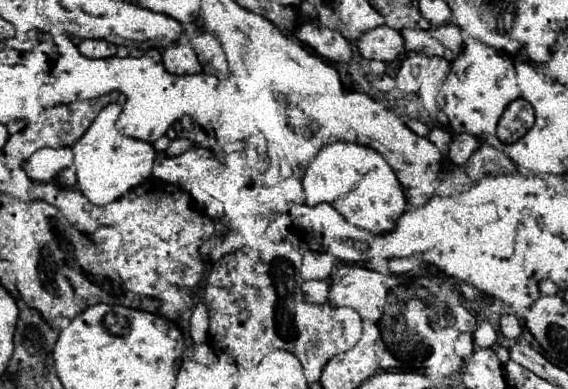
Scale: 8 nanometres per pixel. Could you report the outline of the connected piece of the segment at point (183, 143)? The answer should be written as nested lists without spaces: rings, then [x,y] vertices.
[[[175,139],[171,141],[169,149],[167,149],[167,155],[181,155],[185,151],[189,151],[193,147],[193,143],[189,139]]]

